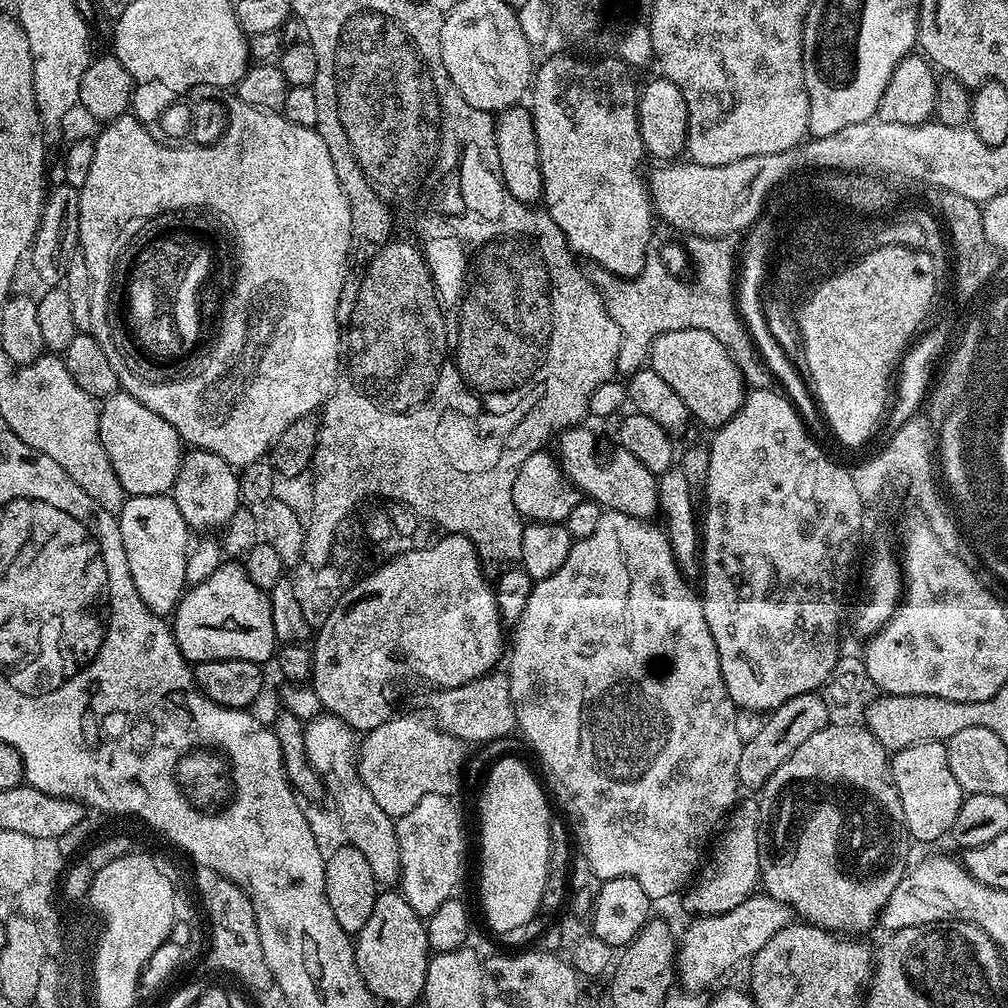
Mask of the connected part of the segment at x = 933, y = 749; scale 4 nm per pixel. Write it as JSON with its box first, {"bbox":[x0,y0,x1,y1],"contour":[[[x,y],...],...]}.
{"bbox":[891,742,966,841],"contour":[[[922,742],[903,748],[891,757],[892,782],[898,790],[904,824],[913,841],[947,837],[954,826],[954,818],[958,818],[966,793],[951,773],[947,752],[947,747],[941,742]]]}

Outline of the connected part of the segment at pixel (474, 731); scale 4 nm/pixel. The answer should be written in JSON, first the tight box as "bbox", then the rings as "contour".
{"bbox":[428,670,517,745],"contour":[[[493,670],[488,675],[471,680],[459,690],[432,690],[428,696],[435,723],[465,745],[488,744],[517,731],[516,715],[510,698],[510,682],[503,671]]]}

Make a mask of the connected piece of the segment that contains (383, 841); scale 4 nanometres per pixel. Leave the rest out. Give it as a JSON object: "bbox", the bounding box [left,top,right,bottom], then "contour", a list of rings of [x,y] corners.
{"bbox":[304,714,400,886],"contour":[[[321,714],[304,725],[304,745],[310,766],[320,776],[327,799],[336,803],[336,816],[340,819],[343,839],[353,844],[366,857],[370,870],[374,870],[377,885],[392,886],[400,879],[400,855],[396,820],[374,802],[374,794],[360,776],[358,767],[358,733],[342,718]]]}

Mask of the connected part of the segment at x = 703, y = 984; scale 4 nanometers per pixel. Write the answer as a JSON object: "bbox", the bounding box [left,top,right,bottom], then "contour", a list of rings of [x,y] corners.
{"bbox":[676,894,794,994],"contour":[[[751,894],[738,906],[717,916],[701,916],[693,919],[693,924],[685,930],[684,936],[679,937],[678,951],[676,953],[676,970],[678,973],[678,984],[681,989],[692,994],[703,993],[703,988],[708,988],[723,972],[731,970],[735,964],[747,961],[755,952],[762,950],[778,930],[782,930],[786,925],[793,923],[794,913],[789,904],[778,902],[774,897],[767,894]]]}

